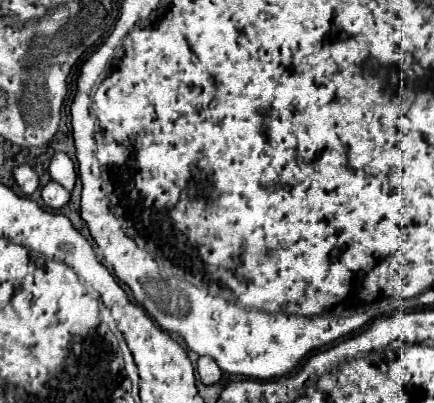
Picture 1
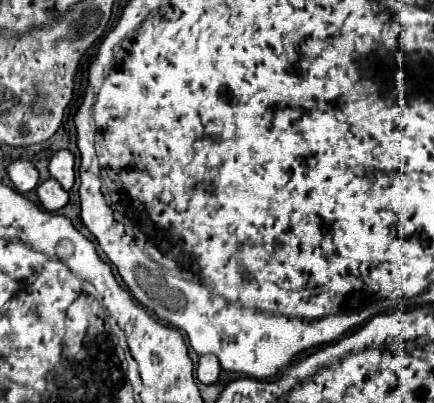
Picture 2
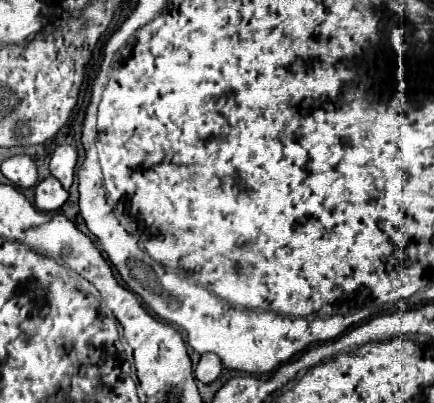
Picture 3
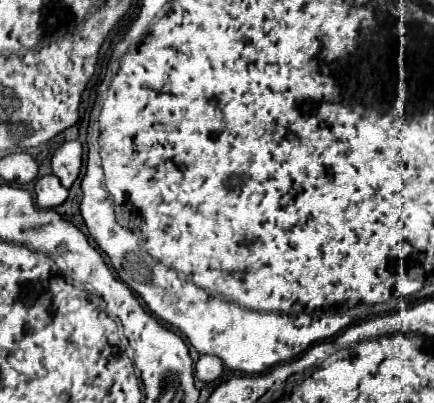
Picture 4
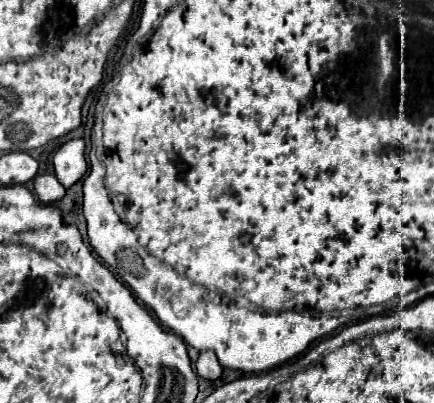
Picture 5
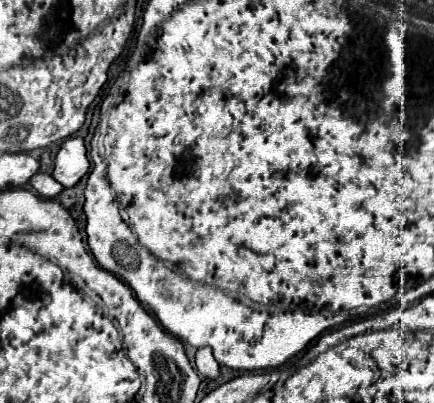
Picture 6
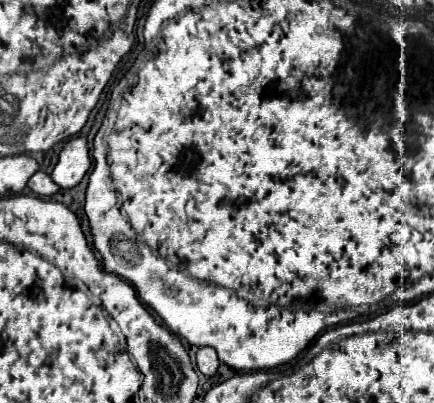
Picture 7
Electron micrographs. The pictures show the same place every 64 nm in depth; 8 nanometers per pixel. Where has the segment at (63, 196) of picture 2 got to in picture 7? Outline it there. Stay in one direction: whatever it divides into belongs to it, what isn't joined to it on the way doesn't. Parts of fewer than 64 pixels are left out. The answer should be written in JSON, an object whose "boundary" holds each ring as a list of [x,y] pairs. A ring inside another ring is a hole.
{"boundary":[[[36,172],[36,174],[28,180],[28,188],[30,188],[30,192],[34,192],[36,196],[44,196],[44,198],[54,196],[54,194],[60,190],[60,186],[54,184],[54,182],[50,180],[50,176],[44,174],[44,172]]]}

